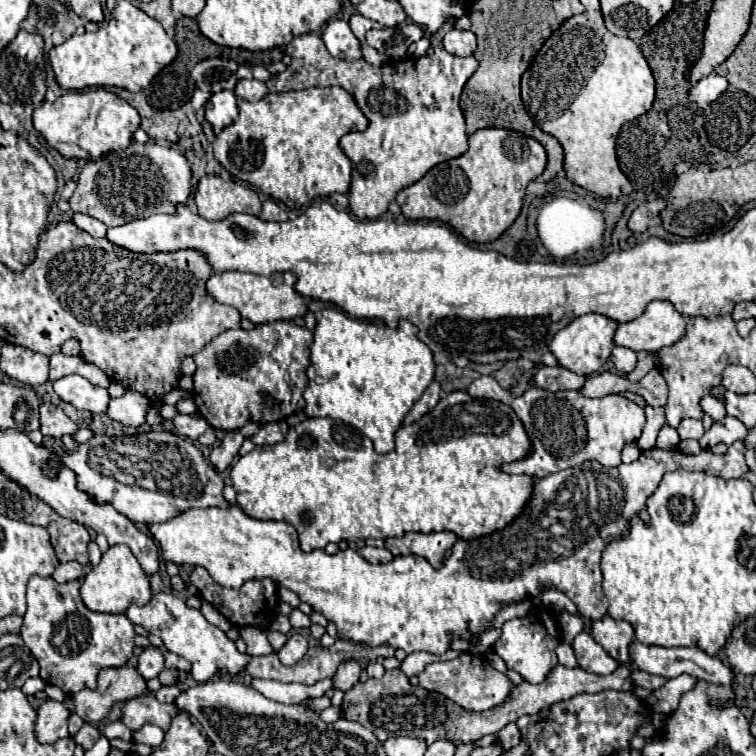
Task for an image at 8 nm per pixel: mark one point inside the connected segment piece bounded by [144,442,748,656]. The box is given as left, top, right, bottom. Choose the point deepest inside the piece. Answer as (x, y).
(407, 603)

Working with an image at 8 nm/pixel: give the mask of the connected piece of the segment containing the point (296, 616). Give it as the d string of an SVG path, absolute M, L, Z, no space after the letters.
M298 608L292 610L292 614L290 614L290 622L292 622L294 628L310 628L310 626L312 626L312 620L310 620L306 614L302 614Z

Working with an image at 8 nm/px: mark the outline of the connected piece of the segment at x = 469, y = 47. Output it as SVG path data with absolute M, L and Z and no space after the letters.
M450 30L444 36L444 48L456 56L472 56L476 50L476 36L468 30Z

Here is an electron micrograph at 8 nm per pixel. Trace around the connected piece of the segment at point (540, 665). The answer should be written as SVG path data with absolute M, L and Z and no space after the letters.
M542 610L538 616L526 614L522 618L508 620L502 626L502 634L494 644L494 652L506 662L510 670L516 670L526 682L542 684L550 674L550 670L558 666L558 658L556 658L558 644L560 644L558 620L550 610Z

